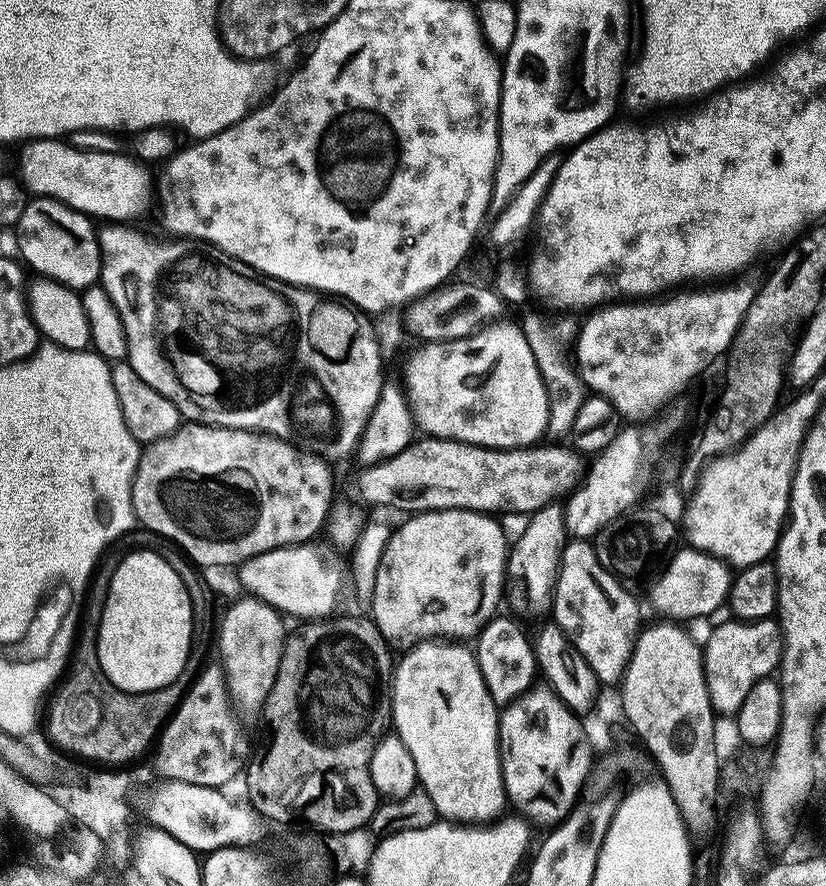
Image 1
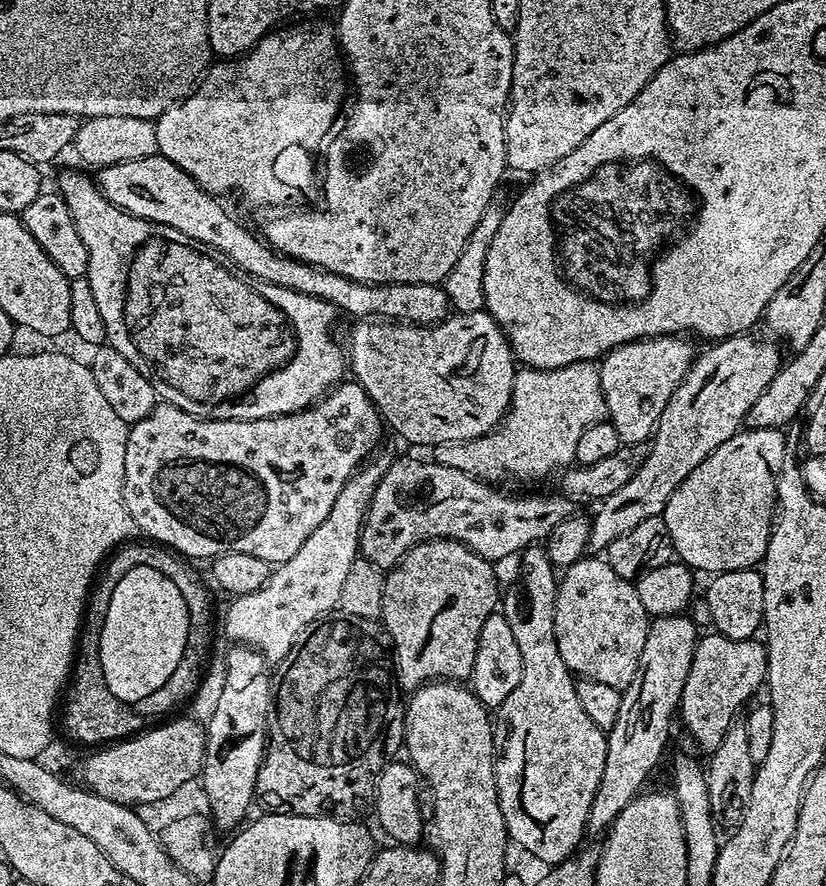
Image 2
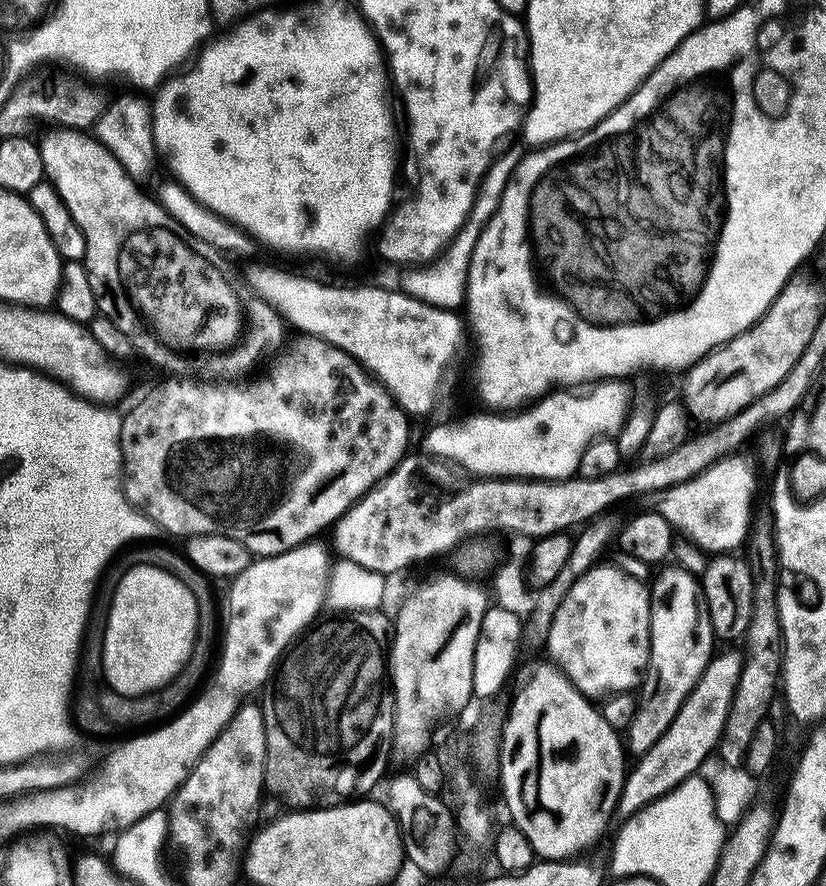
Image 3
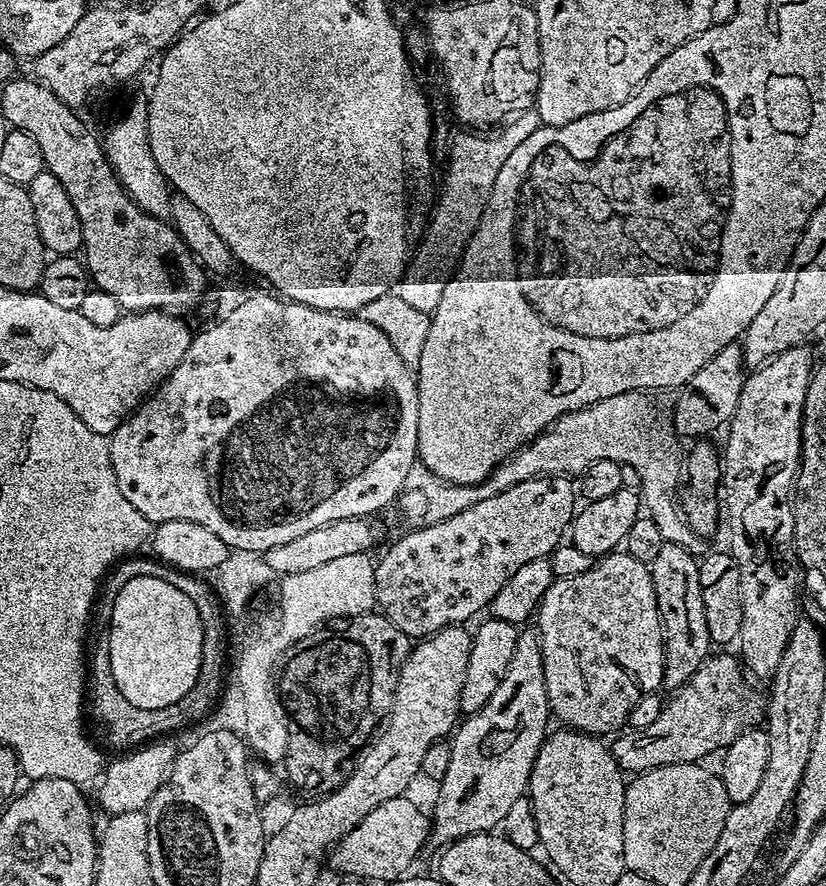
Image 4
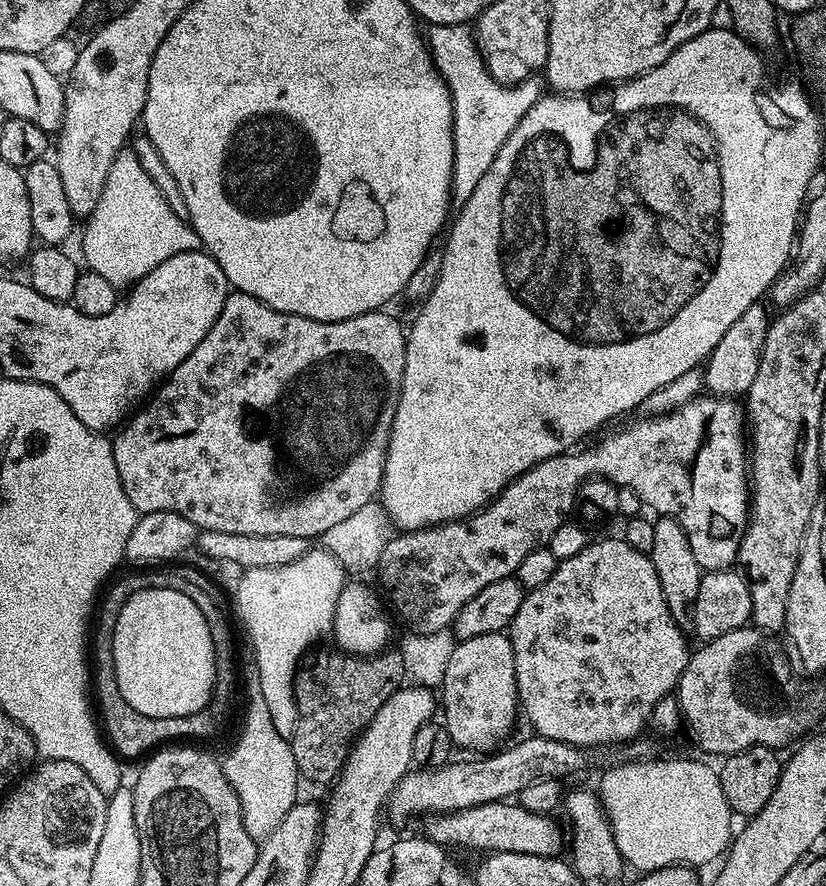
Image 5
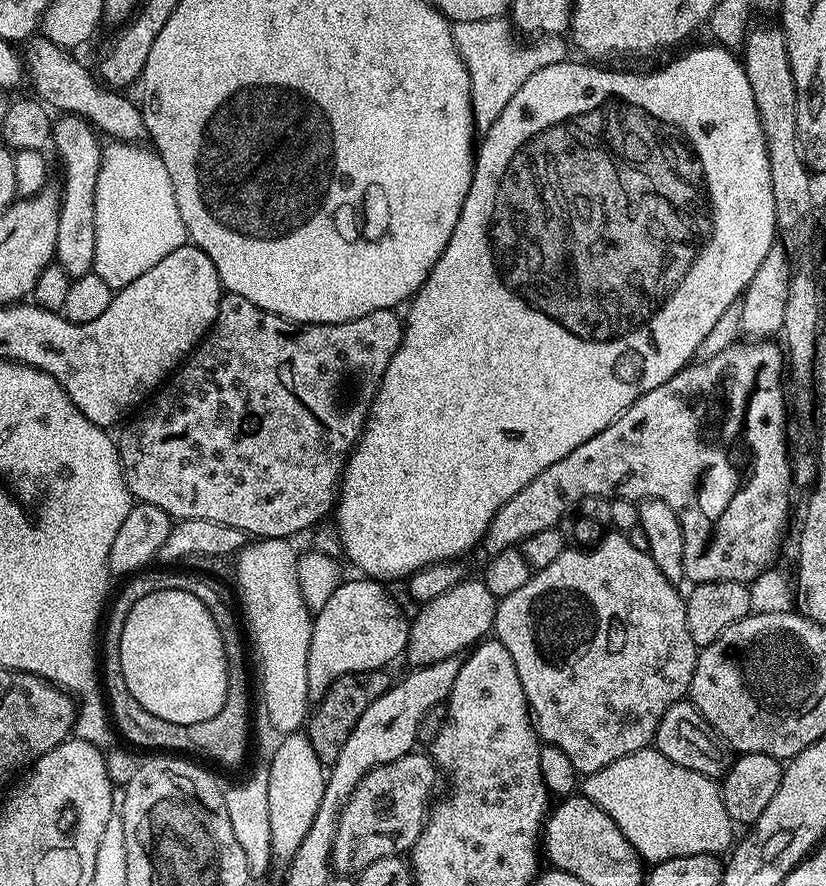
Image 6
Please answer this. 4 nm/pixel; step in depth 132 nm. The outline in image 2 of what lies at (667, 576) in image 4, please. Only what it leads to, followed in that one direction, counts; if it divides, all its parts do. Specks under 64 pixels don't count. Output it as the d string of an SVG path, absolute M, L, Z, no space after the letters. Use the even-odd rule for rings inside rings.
M687 615L679 616L657 616L649 623L646 634L646 646L642 646L642 658L640 659L640 671L638 673L638 685L640 689L636 692L636 709L632 712L632 725L628 728L628 737L625 740L609 739L606 750L606 766L602 774L602 782L594 796L594 802L590 806L588 815L587 831L607 833L612 827L612 823L626 810L626 806L637 796L641 795L644 783L648 780L648 775L660 764L660 759L664 756L664 747L668 744L668 731L672 728L673 718L677 715L680 699L683 694L683 687L686 684L686 676L690 674L690 666L694 658L698 631L687 620Z

